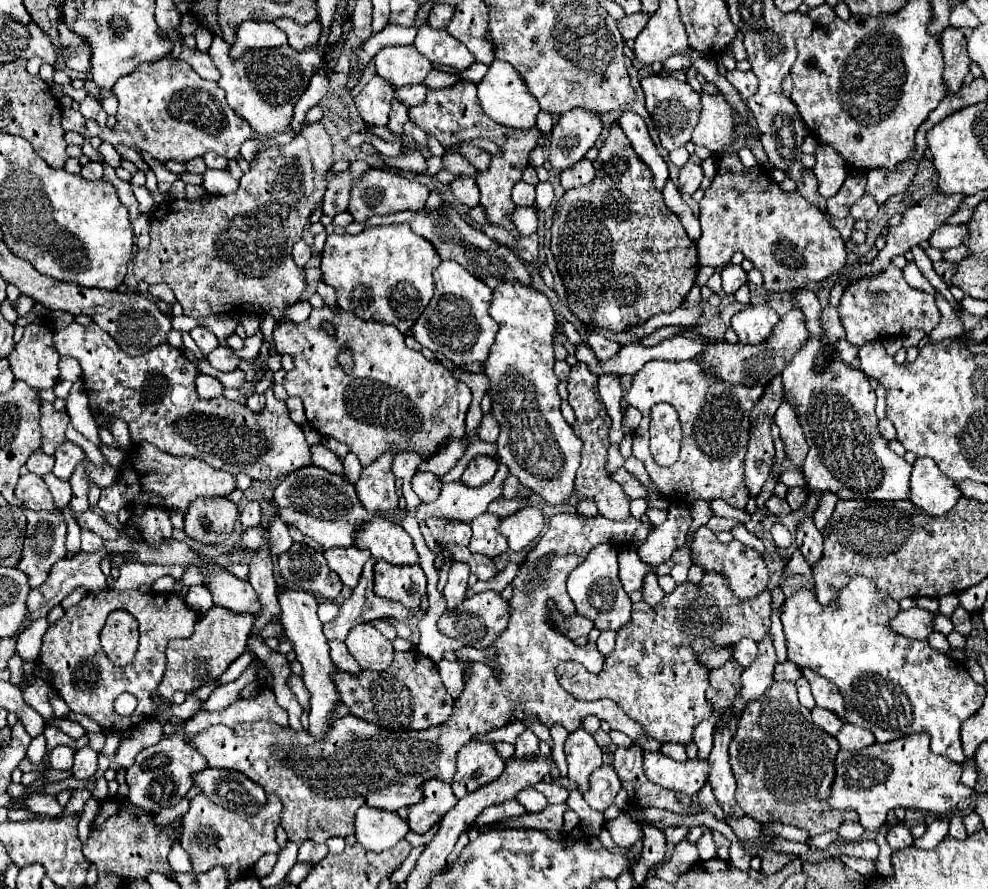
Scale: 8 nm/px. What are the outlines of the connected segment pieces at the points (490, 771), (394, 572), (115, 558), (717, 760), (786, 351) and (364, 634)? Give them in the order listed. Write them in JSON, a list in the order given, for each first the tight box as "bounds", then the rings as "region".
[{"bounds":[452,743,504,799],"region":[[[492,743],[464,745],[456,759],[456,777],[452,779],[452,791],[460,799],[466,793],[494,781],[504,771],[504,759],[496,753]]]},{"bounds":[374,561,426,609],"region":[[[378,561],[374,567],[374,593],[398,601],[408,609],[418,607],[420,599],[426,595],[426,575],[420,565],[402,567]]]},{"bounds":[24,547,126,627],"region":[[[102,547],[96,553],[80,553],[74,559],[60,559],[52,567],[46,583],[42,587],[38,587],[38,589],[32,589],[32,593],[28,593],[28,621],[24,623],[24,627],[28,627],[38,617],[46,617],[50,613],[50,609],[60,605],[60,601],[64,597],[68,597],[76,587],[84,587],[88,591],[102,591],[102,589],[106,589],[106,575],[100,569],[100,561],[106,555],[110,557],[112,567],[122,567],[126,563],[126,555],[124,553],[118,553],[118,551],[112,551],[112,549],[106,549],[106,547]]]},{"bounds":[708,725,742,819],"region":[[[732,725],[732,729],[728,729],[728,733],[716,733],[714,731],[714,749],[708,757],[710,763],[710,773],[708,773],[708,781],[714,789],[716,799],[722,803],[722,809],[726,815],[738,819],[742,813],[740,805],[736,805],[734,799],[734,789],[736,789],[736,779],[730,771],[730,763],[728,763],[728,745],[736,733],[738,725]]]},{"bounds":[698,309,808,385],"region":[[[790,309],[774,327],[774,333],[770,335],[768,341],[760,343],[760,345],[730,345],[730,343],[716,343],[710,345],[702,355],[698,355],[698,359],[706,365],[712,365],[716,369],[716,375],[726,381],[726,383],[738,383],[738,385],[756,385],[756,383],[764,383],[760,377],[776,377],[778,373],[782,373],[782,369],[792,361],[792,357],[800,351],[800,345],[804,345],[804,341],[808,341],[808,329],[804,323],[804,315],[800,313],[800,309]]]},{"bounds":[346,623,394,671],"region":[[[360,623],[352,627],[346,637],[346,645],[350,655],[358,661],[362,669],[386,671],[394,657],[392,643],[370,623]]]}]

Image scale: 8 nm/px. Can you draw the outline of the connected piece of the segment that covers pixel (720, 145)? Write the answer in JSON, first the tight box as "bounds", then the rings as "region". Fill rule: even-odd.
{"bounds":[692,93,738,155],"region":[[[702,93],[700,123],[692,133],[692,143],[706,147],[712,155],[724,155],[732,139],[738,137],[730,105],[722,95]]]}

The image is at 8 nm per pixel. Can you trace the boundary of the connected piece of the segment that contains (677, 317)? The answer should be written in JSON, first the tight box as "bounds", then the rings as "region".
{"bounds":[626,285,700,339],"region":[[[694,285],[692,291],[688,293],[688,307],[678,307],[670,313],[658,313],[656,317],[648,319],[642,327],[634,327],[634,329],[626,329],[626,333],[630,333],[632,337],[644,339],[648,337],[652,331],[666,327],[666,325],[686,325],[692,327],[696,325],[696,319],[700,317],[700,287]]]}

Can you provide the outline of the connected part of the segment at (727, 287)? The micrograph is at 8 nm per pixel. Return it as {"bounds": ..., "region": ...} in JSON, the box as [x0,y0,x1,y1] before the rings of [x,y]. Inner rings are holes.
{"bounds":[720,263,746,295],"region":[[[732,263],[726,265],[720,275],[722,275],[722,291],[726,295],[736,293],[746,283],[746,271],[740,265],[732,265]]]}

